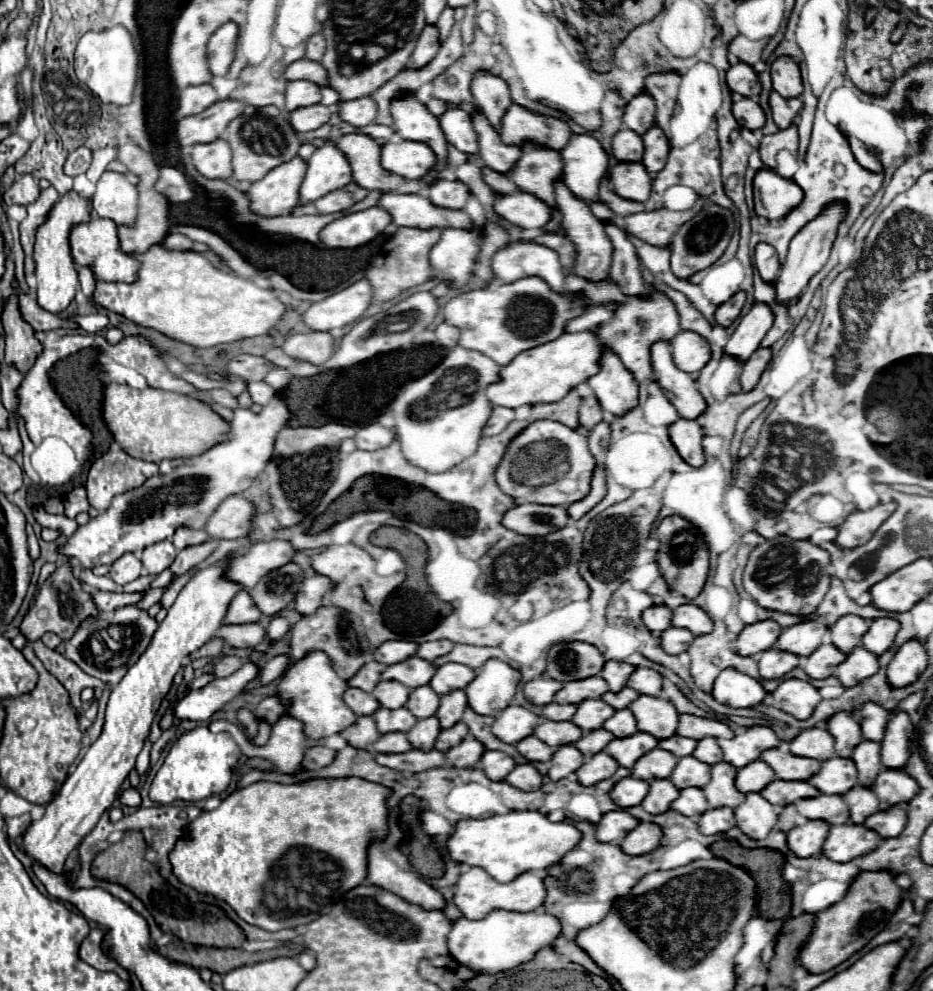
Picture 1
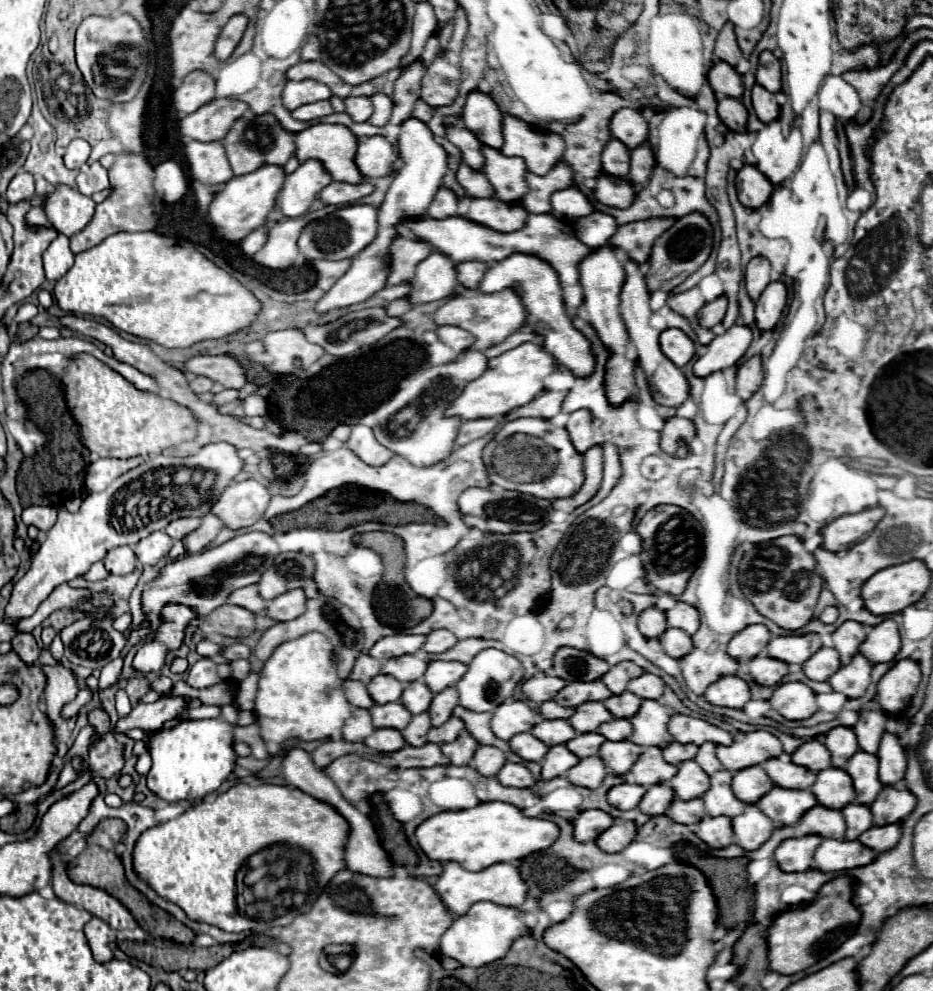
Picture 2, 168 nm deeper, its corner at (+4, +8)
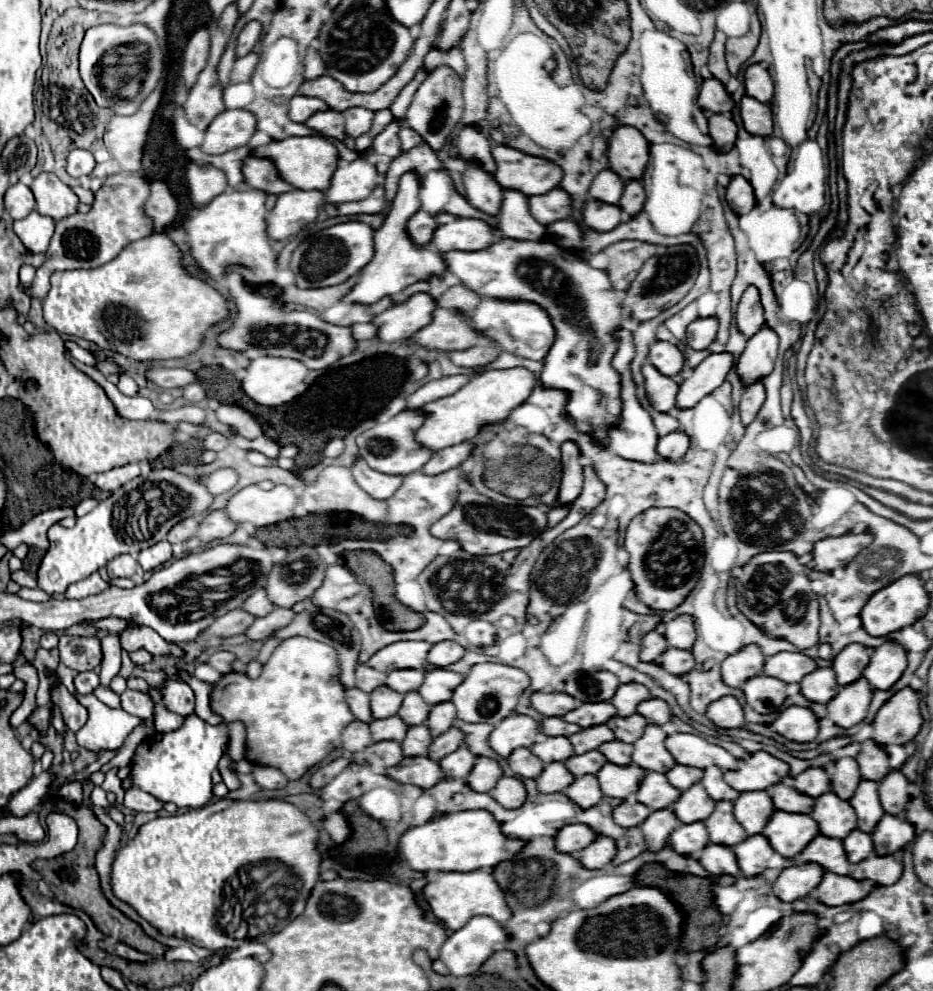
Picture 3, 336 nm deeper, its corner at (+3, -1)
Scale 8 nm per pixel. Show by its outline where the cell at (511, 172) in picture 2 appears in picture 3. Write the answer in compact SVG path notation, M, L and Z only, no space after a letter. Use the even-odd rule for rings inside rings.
M503 194L503 210L497 214L499 234L503 238L531 242L547 236L547 228L531 218L527 202L529 198L523 198L523 194Z

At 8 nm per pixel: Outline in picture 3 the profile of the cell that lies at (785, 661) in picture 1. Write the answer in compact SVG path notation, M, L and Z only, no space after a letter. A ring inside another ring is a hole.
M755 676L741 686L747 704L759 714L779 712L787 698L787 684L769 676Z

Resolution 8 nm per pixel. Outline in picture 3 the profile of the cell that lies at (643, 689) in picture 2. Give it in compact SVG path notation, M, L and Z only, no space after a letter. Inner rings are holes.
M649 698L647 702L641 702L637 712L641 716L645 716L655 726L663 726L663 724L667 724L673 718L673 714L669 710L669 704L659 700L659 698Z

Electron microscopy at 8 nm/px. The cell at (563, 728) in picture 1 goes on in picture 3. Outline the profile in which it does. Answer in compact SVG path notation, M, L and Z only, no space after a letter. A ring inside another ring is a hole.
M545 738L543 742L537 742L531 748L531 752L535 752L537 758L541 758L545 764L549 762L565 762L567 758L573 756L573 746L567 738ZM535 748L535 750L533 750Z

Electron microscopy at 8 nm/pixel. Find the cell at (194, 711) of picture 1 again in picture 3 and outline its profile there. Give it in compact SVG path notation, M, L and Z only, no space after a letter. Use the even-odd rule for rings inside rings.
M45 770L39 778L33 778L23 790L17 792L17 794L11 798L11 802L7 804L9 810L11 810L11 814L13 814L13 816L25 816L25 814L33 812L33 810L37 808L39 800L49 792L51 780L53 780L53 776L51 776L47 770Z

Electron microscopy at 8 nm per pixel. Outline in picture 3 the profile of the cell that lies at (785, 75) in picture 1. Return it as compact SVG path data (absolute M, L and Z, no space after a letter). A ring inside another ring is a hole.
M751 64L745 70L745 94L759 100L769 102L773 98L773 80L761 64Z

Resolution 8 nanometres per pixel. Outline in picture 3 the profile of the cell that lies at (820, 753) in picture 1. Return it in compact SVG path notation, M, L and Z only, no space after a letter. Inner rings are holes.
M809 768L785 784L795 788L801 794L807 794L811 798L819 798L821 794L825 794L829 790L829 776L823 768Z

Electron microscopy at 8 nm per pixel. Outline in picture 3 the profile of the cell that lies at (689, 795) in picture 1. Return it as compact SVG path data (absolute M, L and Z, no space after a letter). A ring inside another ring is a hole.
M693 822L691 826L679 826L679 830L675 830L675 834L671 834L669 838L671 848L681 854L681 856L693 856L695 852L699 852L701 848L705 848L707 842L707 828L703 822Z

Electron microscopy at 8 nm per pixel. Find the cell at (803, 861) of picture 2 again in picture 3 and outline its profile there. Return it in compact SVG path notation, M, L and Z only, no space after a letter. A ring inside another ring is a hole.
M819 866L785 868L773 884L773 894L783 902L793 902L809 896L809 892L819 886L821 878L823 870L819 870Z

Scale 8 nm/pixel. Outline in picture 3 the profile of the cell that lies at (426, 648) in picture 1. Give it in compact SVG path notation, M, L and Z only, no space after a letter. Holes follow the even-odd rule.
M437 642L433 644L433 648L427 654L427 662L437 666L437 668L445 668L457 660L461 660L465 654L465 648L459 646L457 642Z

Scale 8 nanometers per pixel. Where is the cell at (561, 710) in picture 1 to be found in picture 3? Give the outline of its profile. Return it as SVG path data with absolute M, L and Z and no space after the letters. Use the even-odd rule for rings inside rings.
M559 716L545 718L543 724L541 724L541 728L543 728L543 734L545 736L571 736L571 734L575 734L575 732L581 730L579 726L569 724L563 718L559 718Z

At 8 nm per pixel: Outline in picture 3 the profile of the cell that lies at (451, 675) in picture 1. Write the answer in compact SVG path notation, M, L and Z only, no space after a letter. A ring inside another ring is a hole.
M435 668L435 670L429 670L427 676L425 676L425 682L423 686L417 690L423 700L427 704L439 704L439 702L447 702L451 700L451 694L453 690L463 682L463 676L457 674L457 672L451 672L447 668Z

